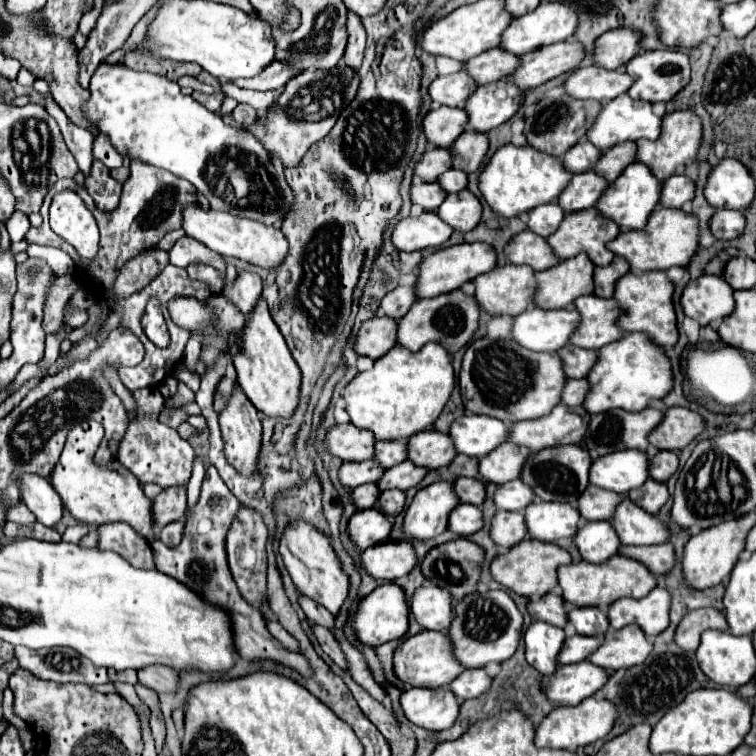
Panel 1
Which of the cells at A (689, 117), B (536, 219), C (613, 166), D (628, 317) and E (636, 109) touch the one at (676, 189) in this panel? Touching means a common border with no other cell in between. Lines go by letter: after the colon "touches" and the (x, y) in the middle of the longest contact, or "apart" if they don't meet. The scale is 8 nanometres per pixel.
A: touches (671, 176)
B: apart
C: apart
D: apart
E: apart

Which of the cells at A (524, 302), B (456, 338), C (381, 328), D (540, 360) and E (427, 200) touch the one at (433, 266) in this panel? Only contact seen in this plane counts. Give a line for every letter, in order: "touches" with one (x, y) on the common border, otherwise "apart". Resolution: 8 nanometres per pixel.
A: touches (484, 273)
B: touches (439, 294)
C: apart
D: apart
E: apart

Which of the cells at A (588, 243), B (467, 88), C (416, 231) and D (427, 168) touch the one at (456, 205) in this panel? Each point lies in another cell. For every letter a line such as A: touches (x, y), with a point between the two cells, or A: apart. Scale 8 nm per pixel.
A: apart
B: apart
C: touches (444, 221)
D: apart

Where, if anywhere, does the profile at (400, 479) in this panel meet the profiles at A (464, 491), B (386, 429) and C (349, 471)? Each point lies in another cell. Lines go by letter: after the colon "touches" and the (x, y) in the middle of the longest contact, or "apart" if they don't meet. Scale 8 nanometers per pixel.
A: apart
B: apart
C: touches (381, 476)

